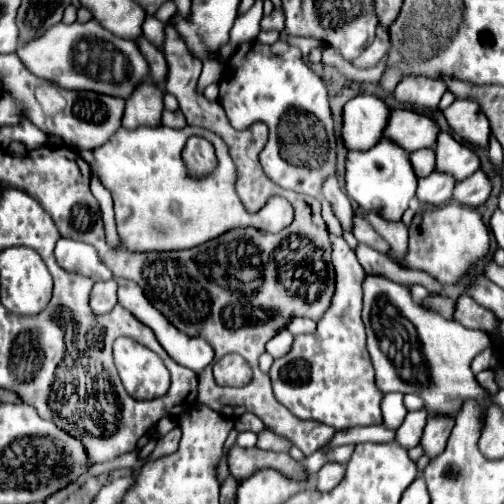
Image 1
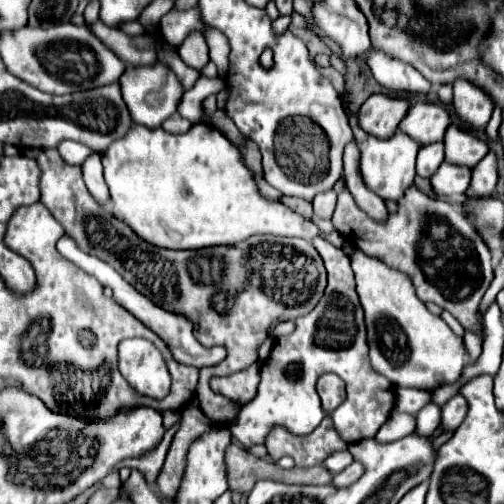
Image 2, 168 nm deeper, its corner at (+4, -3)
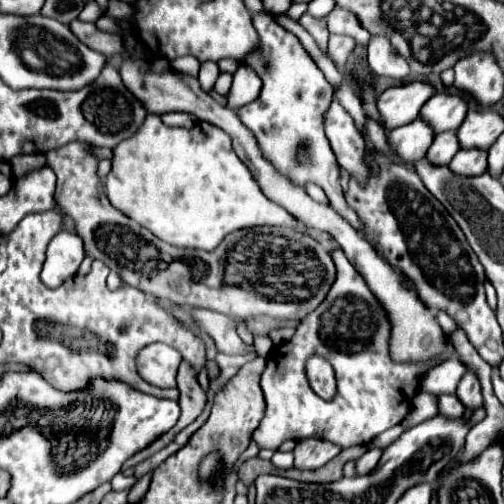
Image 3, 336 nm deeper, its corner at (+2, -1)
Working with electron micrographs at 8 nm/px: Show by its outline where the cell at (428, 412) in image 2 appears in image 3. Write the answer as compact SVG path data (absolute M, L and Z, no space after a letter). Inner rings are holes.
M440 395L438 397L438 405L440 405L440 413L446 413L448 417L462 417L466 407L462 405L462 401L456 395Z

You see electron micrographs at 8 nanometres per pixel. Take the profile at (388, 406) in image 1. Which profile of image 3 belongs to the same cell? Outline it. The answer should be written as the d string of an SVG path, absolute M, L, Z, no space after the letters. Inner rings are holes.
M452 357L450 361L444 361L438 365L438 369L432 369L432 373L422 379L422 389L432 395L454 395L456 385L462 379L462 375L468 371L468 367L460 361L460 357Z

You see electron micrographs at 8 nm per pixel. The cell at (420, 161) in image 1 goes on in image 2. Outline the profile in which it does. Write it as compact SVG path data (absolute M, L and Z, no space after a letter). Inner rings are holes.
M442 141L420 147L418 161L416 161L416 173L420 177L432 177L442 161L444 161L444 143Z

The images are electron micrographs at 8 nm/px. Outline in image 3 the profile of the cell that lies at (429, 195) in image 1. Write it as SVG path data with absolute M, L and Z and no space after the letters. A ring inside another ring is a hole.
M460 149L448 167L458 175L468 175L468 177L482 175L488 171L486 157L488 151L484 149Z

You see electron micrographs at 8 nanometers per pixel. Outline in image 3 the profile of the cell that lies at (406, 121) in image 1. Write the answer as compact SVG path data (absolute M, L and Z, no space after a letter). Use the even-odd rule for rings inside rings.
M436 93L422 107L422 117L434 125L434 131L456 131L468 111L468 101L462 95L452 93Z

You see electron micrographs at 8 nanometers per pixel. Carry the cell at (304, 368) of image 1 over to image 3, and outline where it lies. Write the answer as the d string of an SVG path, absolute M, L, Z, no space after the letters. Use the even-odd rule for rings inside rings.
M340 249L332 257L338 273L328 299L302 319L290 341L276 345L268 355L266 371L262 373L266 417L252 437L258 447L276 451L288 439L306 437L326 439L342 449L368 445L376 435L404 421L420 389L420 379L454 353L448 339L446 349L434 359L418 363L392 361L388 347L392 325L386 309ZM314 353L330 361L336 371L336 397L332 401L320 399L306 381L304 365Z

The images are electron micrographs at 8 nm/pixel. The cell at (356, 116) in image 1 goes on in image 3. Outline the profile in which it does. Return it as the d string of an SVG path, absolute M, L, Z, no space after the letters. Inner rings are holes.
M404 83L386 89L378 97L378 111L384 119L386 129L394 129L398 125L406 125L420 115L422 105L434 95L434 87L430 83Z

